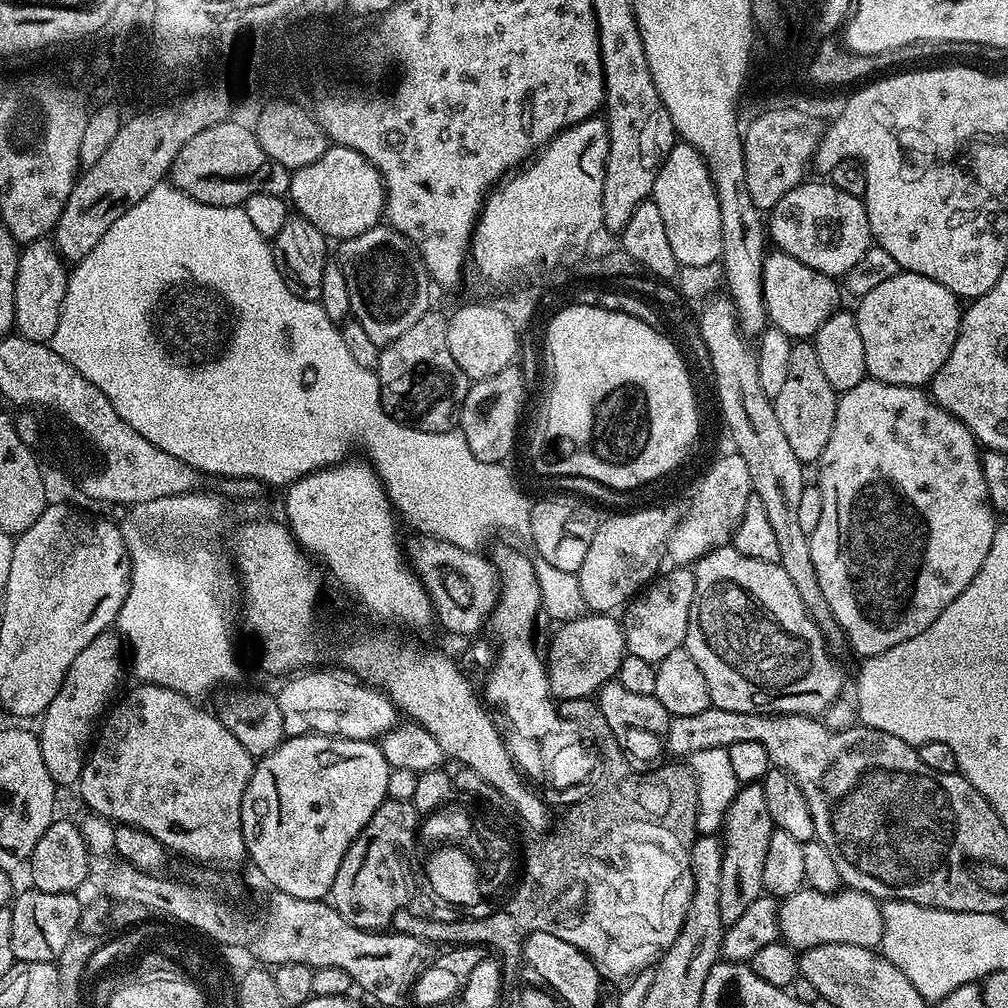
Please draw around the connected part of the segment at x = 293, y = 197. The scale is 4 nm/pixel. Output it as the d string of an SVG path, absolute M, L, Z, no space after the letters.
M329 146L318 162L292 172L287 199L303 219L308 220L325 238L349 240L377 227L384 213L384 187L380 172L353 148Z

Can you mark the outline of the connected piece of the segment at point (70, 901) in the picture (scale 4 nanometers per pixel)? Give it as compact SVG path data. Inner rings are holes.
M29 887L13 899L12 909L12 941L17 961L46 962L57 961L63 950L73 943L80 926L80 909L82 900L71 892L43 892Z

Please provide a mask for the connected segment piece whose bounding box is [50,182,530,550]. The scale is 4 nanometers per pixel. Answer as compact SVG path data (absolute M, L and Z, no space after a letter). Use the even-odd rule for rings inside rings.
M161 182L142 198L106 234L102 234L102 242L90 250L85 260L79 261L71 269L68 278L68 293L62 306L62 314L58 318L58 330L54 330L50 347L57 352L82 378L89 380L118 410L118 414L134 430L154 446L166 450L166 454L174 454L182 462L199 469L200 472L212 478L221 476L245 476L260 481L261 485L281 484L287 486L293 480L301 480L312 472L319 472L321 468L333 467L345 459L344 456L352 448L352 436L360 440L362 447L368 451L375 473L384 485L384 493L391 500L393 509L401 517L404 516L416 527L417 533L433 536L439 540L450 542L459 548L479 549L480 539L494 528L505 528L508 532L528 532L529 501L520 497L516 484L510 473L504 469L503 463L491 464L474 458L474 450L466 446L466 438L458 430L446 432L423 432L417 428L409 428L400 423L382 406L380 401L380 379L375 371L362 369L350 356L350 349L346 346L340 333L337 321L331 320L322 310L322 306L315 300L298 298L286 286L282 274L276 265L276 257L272 254L272 245L264 239L258 230L246 218L243 207L215 208L192 200L186 193L173 188L171 183Z

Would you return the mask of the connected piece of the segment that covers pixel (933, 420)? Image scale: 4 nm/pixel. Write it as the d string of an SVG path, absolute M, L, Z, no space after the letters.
M866 378L862 382L858 382L858 386L854 386L854 390L839 393L836 401L834 430L830 430L830 442L826 442L826 450L822 450L820 455L819 468L818 487L822 494L822 522L818 522L818 530L814 530L814 534L810 537L810 554L814 558L814 574L818 574L818 586L822 586L822 594L826 594L826 602L830 602L830 610L834 614L838 626L843 630L844 639L850 648L852 644L853 650L860 655L860 658L877 656L910 638L914 638L914 634L922 634L922 630L926 630L930 626L930 622L934 622L934 618L938 618L938 614L942 614L942 610L946 610L946 606L950 606L950 602L954 602L954 598L958 598L962 594L962 590L966 590L966 586L970 586L970 582L974 582L974 574L978 574L978 570L982 570L982 562L986 562L986 554L990 554L990 546L994 542L994 534L998 527L998 516L992 507L991 500L988 499L988 487L982 470L982 448L972 431L958 418L954 418L954 414L950 414L942 406L938 406L923 387L910 384L887 384L881 380Z

